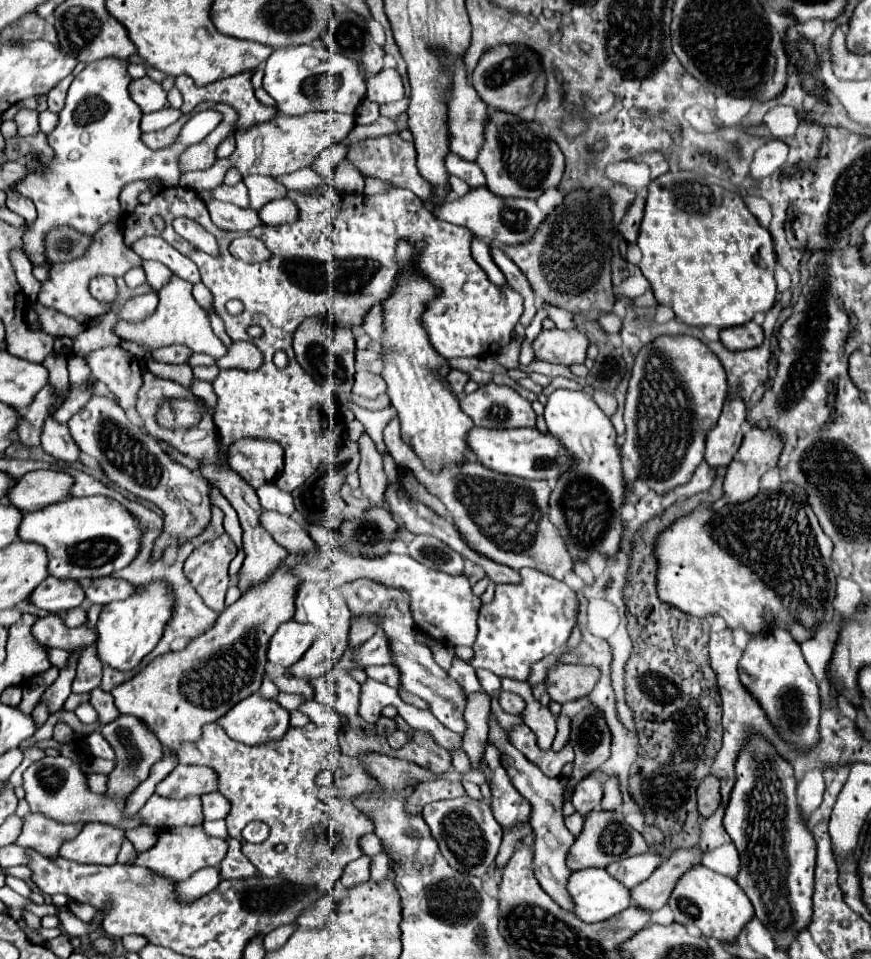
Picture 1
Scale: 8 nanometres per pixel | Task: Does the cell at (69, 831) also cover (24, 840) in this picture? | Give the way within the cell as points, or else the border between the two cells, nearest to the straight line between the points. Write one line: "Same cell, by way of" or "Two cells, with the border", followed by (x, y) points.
Same cell, by way of (47, 840)

